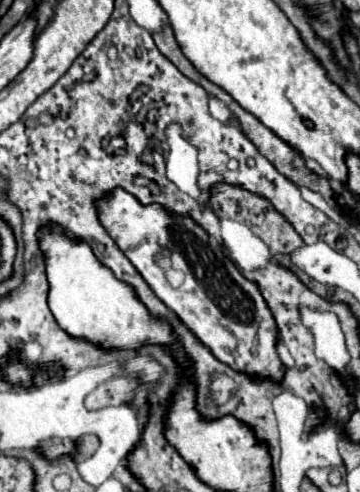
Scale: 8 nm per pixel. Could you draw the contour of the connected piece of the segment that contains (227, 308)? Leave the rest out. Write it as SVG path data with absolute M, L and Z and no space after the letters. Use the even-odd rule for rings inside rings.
M121 187L105 193L95 201L101 225L135 265L153 293L177 313L177 317L193 331L193 335L211 349L211 353L239 373L255 379L271 379L281 383L285 365L277 355L277 325L255 281L247 281L237 265L225 255L215 241L191 217L167 211L163 205L143 205L135 195ZM167 257L171 267L185 275L179 287L171 287L159 261Z

